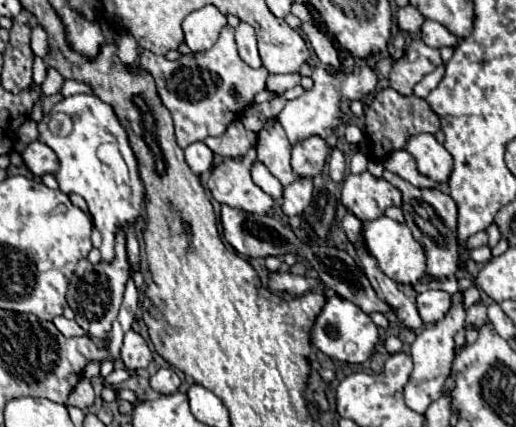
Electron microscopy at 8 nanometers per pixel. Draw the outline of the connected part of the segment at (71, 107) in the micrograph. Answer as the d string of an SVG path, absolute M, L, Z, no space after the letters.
M75 94L69 98L63 98L59 104L51 108L49 114L43 116L43 120L37 124L39 130L39 142L45 142L59 158L59 170L55 172L55 178L59 182L61 192L75 192L79 194L91 212L95 228L101 232L103 244L101 244L101 256L105 262L111 262L115 252L115 232L117 228L127 228L129 222L135 222L135 218L143 210L143 184L137 174L137 160L133 156L133 150L129 148L127 136L125 136L125 162L131 170L131 186L119 188L113 180L111 168L99 162L97 158L97 146L107 142L109 130L117 126L117 118L113 114L111 106L105 106L97 96L87 94Z

